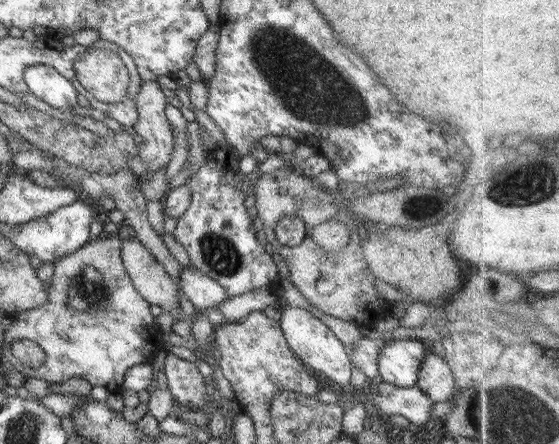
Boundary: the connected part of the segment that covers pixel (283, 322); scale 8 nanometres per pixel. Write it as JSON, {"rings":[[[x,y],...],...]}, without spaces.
{"rings":[[[282,304],[282,316],[279,323],[288,346],[294,351],[295,356],[310,370],[323,373],[325,377],[339,383],[347,392],[350,391],[352,367],[350,352],[328,325],[307,310],[286,304]]]}

